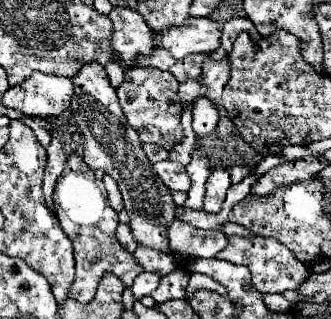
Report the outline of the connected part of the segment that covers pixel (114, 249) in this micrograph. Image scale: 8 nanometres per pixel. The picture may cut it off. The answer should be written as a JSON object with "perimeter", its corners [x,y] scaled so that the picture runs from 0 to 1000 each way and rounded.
{"perimeter":[[[215,476],[208,495],[202,495],[202,514],[196,514],[196,533],[190,545],[178,552],[172,577],[166,577],[166,602],[160,602],[160,639],[166,639],[166,665],[172,665],[172,683],[190,708],[190,721],[202,727],[202,740],[215,746],[221,759],[221,777],[227,777],[227,834],[233,834],[233,853],[227,853],[227,878],[215,890],[215,934],[233,940],[233,947],[275,947],[281,928],[287,928],[287,909],[293,909],[293,890],[305,878],[305,865],[317,853],[341,853],[347,865],[372,865],[390,853],[390,897],[378,903],[396,903],[402,878],[432,853],[420,840],[420,828],[402,815],[402,796],[378,790],[366,777],[366,765],[353,759],[347,746],[347,715],[360,702],[360,683],[353,683],[353,665],[329,646],[323,633],[323,596],[311,583],[311,571],[287,552],[287,539],[275,527],[263,527],[263,514],[251,508],[251,495],[233,483],[233,476]]]}

